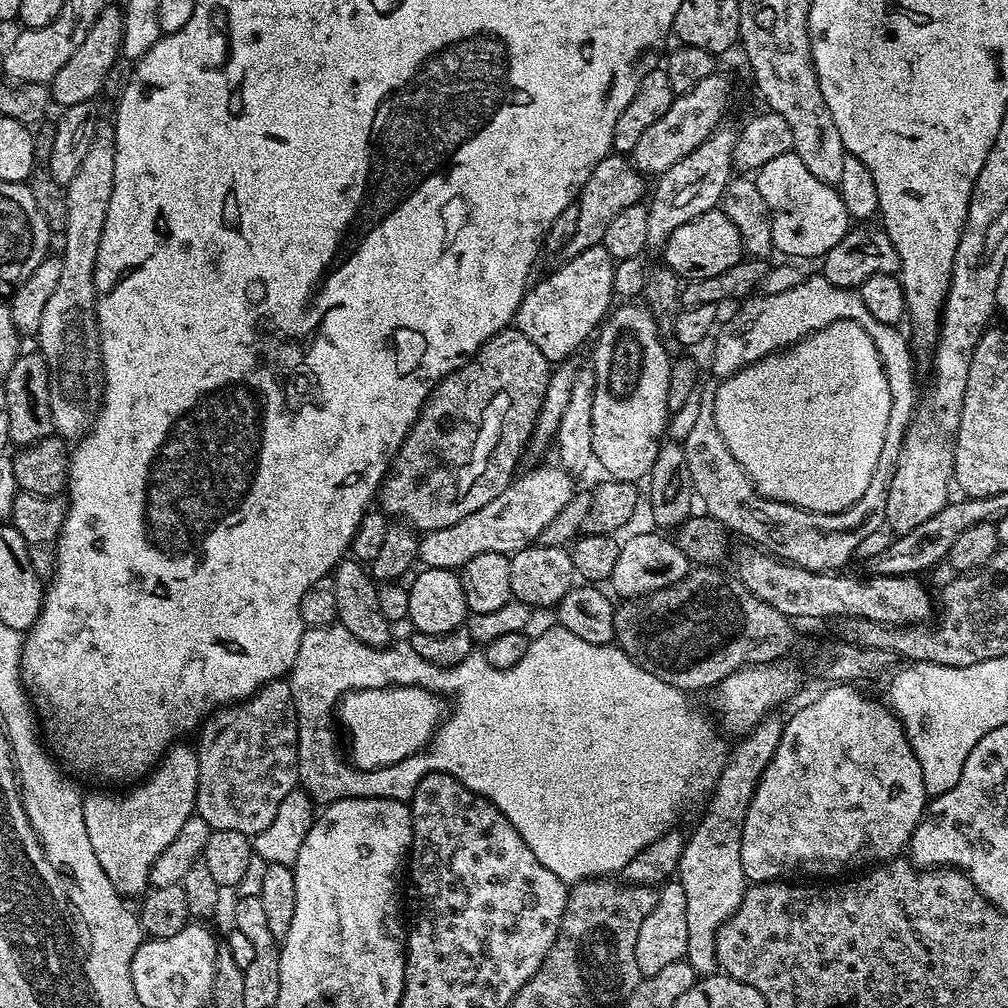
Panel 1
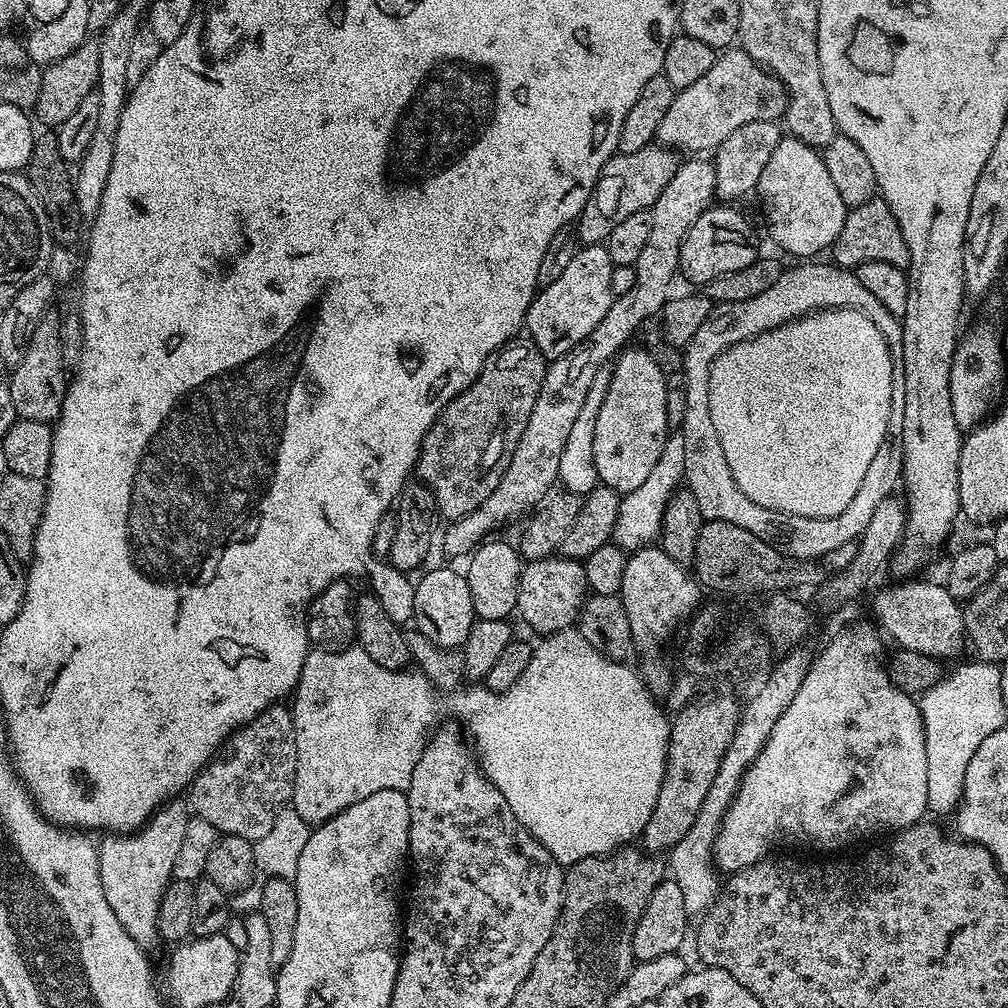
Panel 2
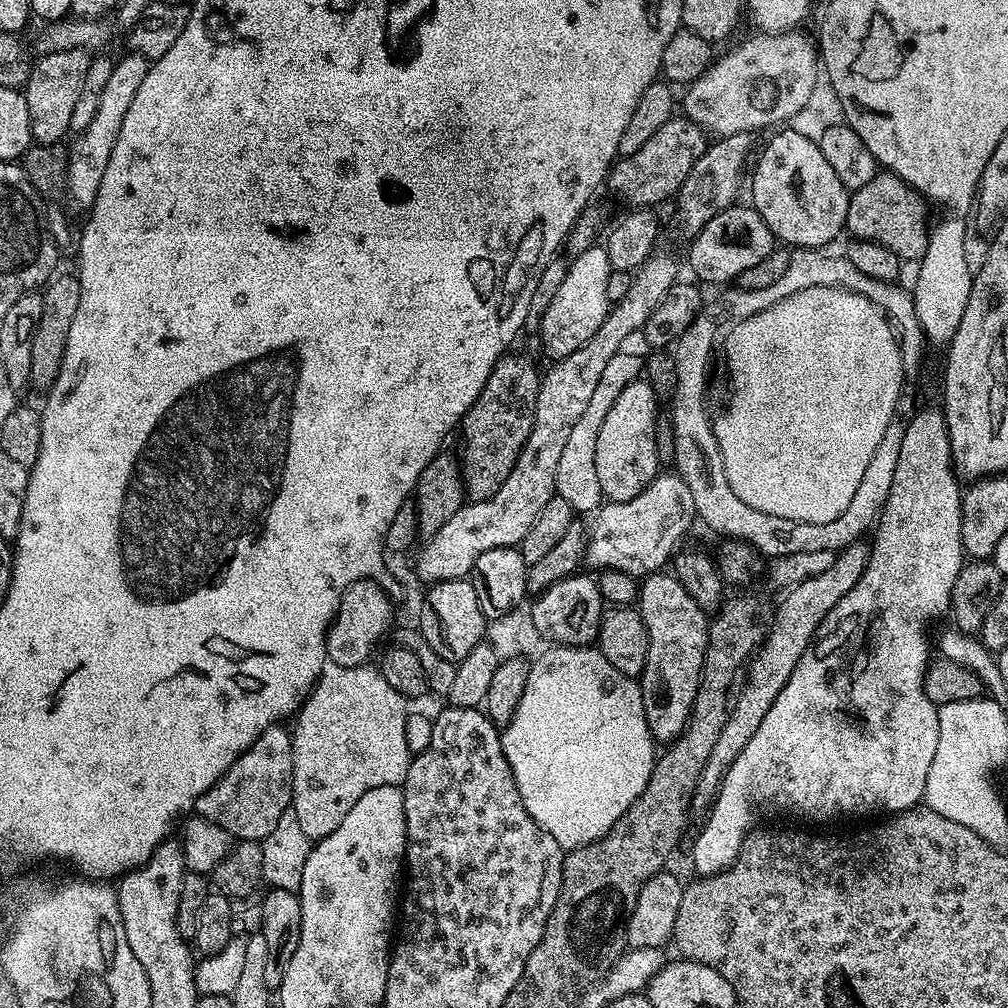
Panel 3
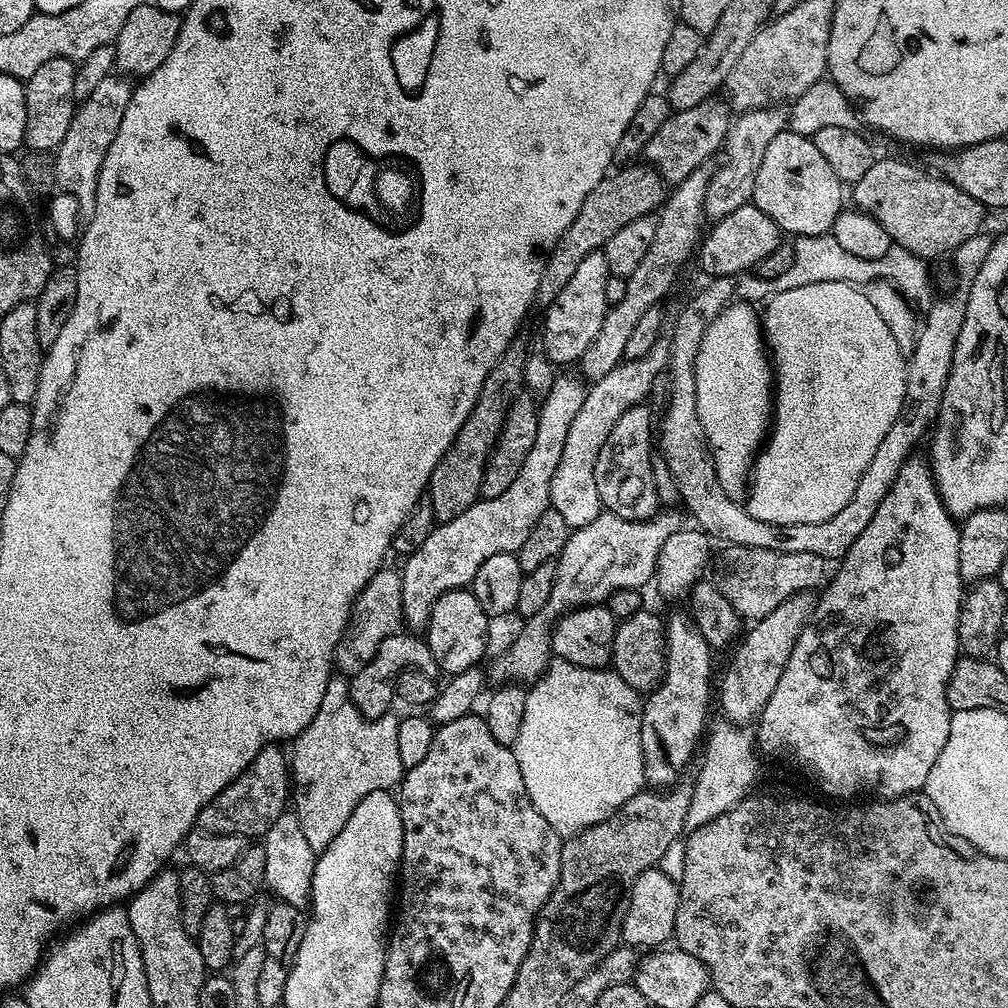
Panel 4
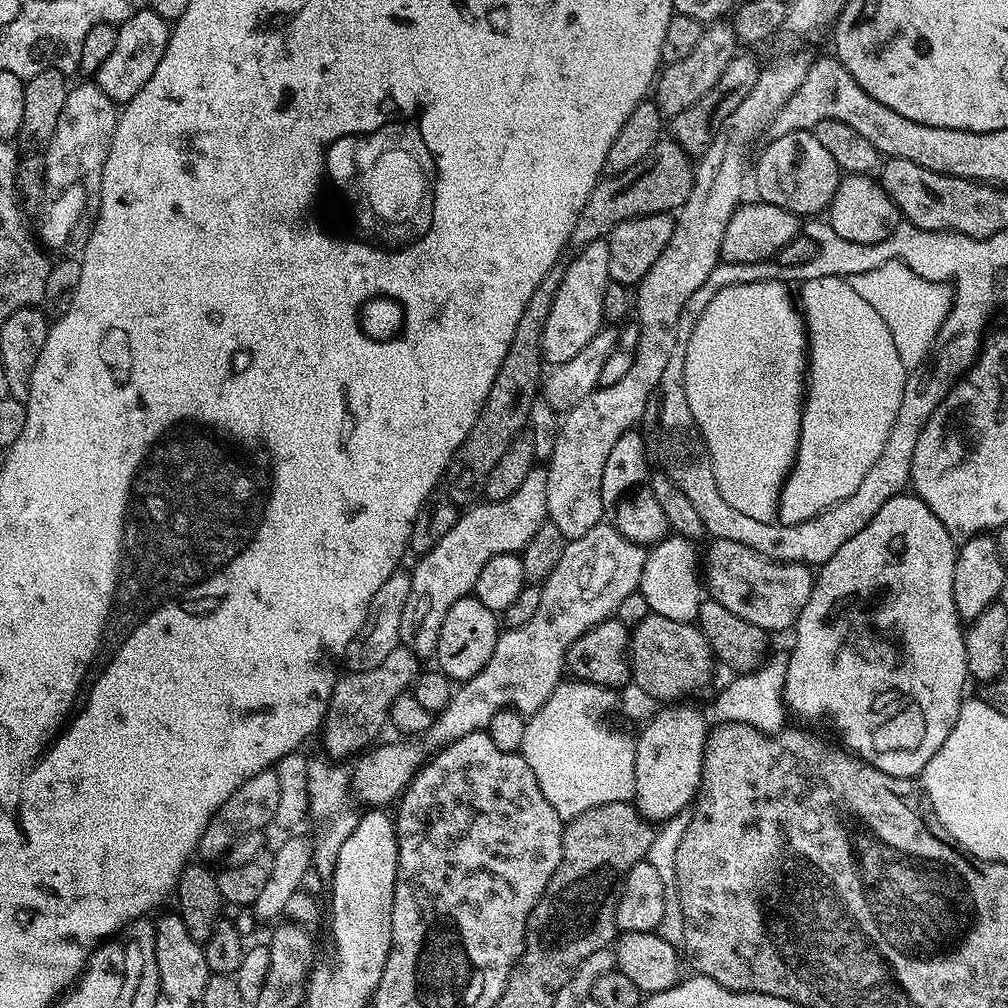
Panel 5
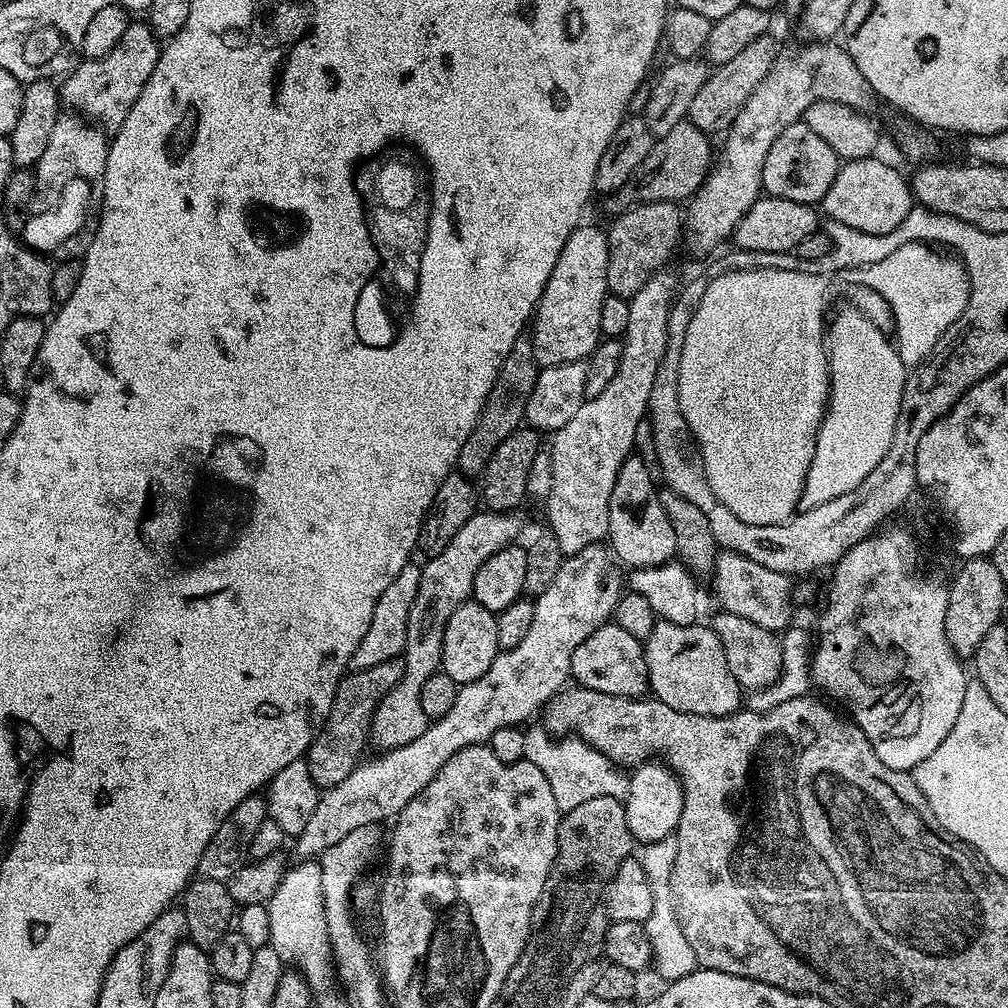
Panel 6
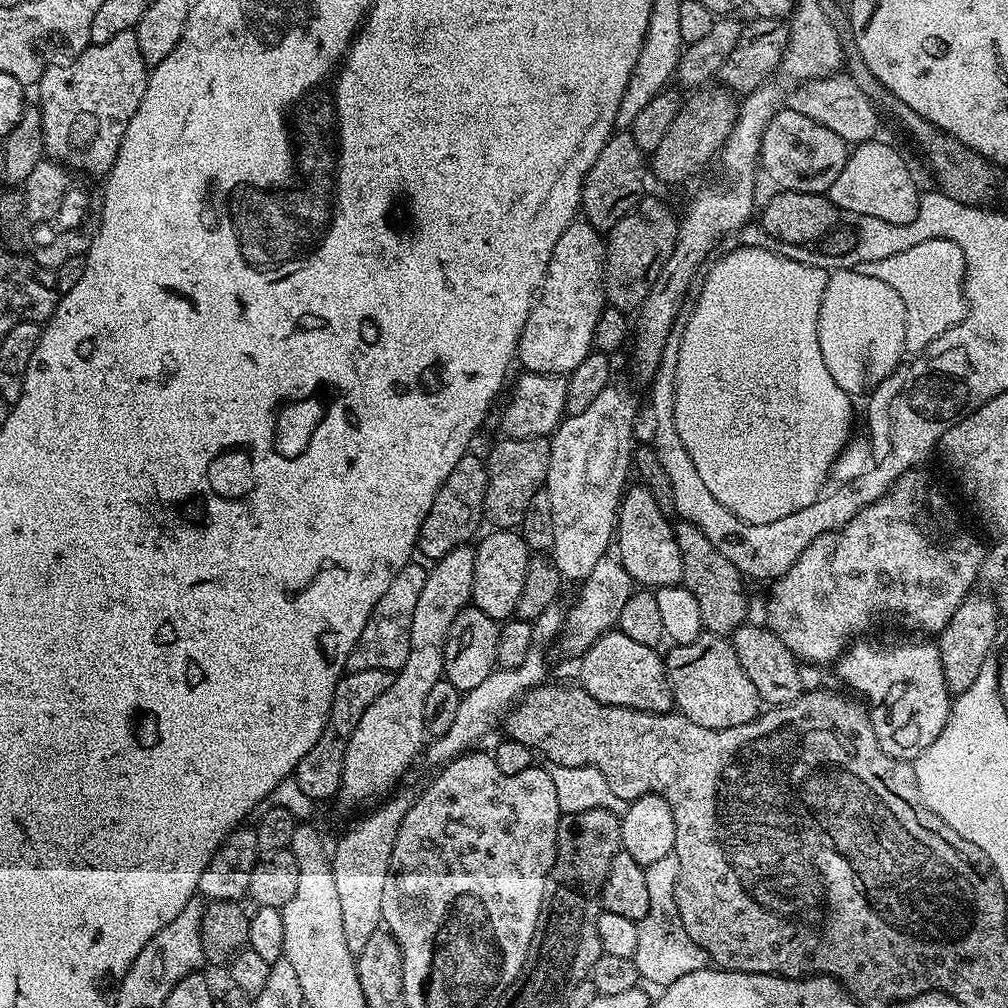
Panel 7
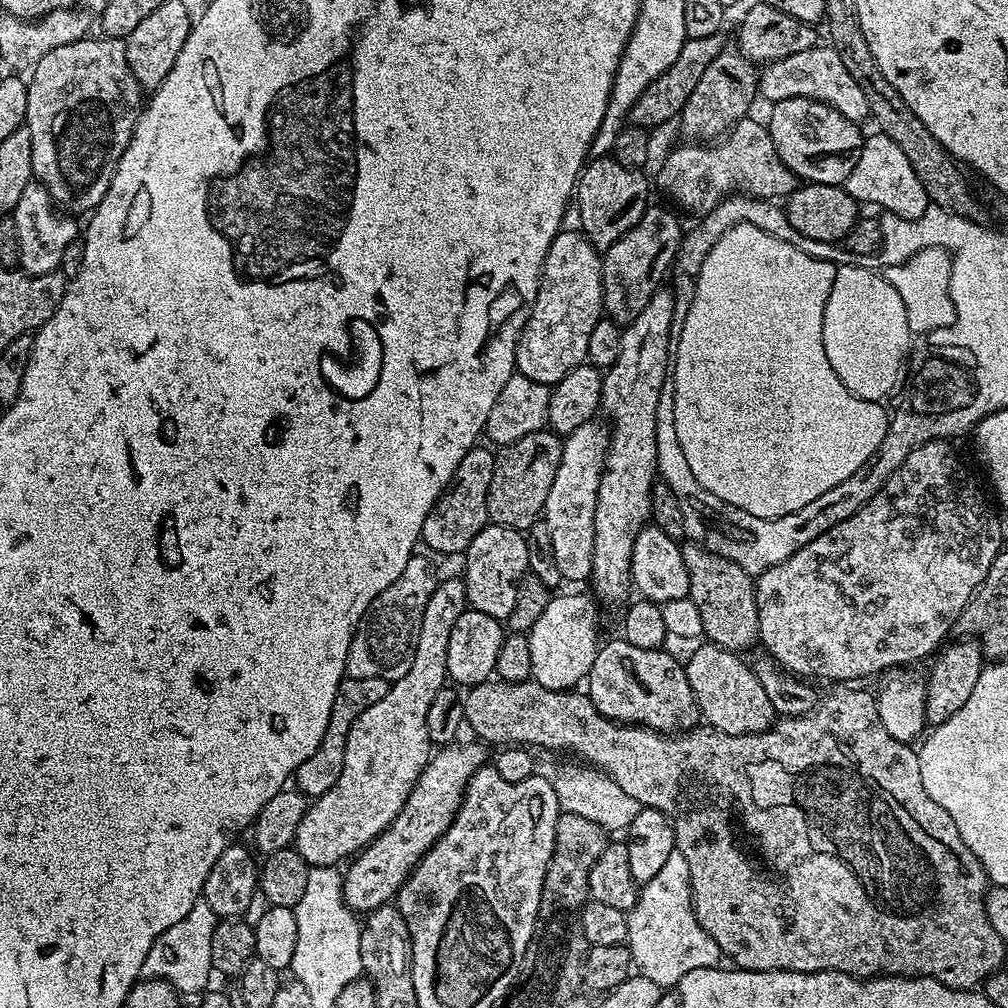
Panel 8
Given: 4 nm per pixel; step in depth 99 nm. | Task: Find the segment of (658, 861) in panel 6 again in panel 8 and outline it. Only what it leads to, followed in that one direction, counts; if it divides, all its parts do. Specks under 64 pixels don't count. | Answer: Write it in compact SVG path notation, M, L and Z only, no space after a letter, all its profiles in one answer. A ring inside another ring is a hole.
M678 850L672 851L656 877L651 878L650 882L640 888L639 898L628 912L627 926L626 942L631 950L633 967L639 975L648 978L661 989L671 988L693 970L714 968L721 963L720 947L714 942L714 938L702 929L693 912L689 867L686 858L683 858Z

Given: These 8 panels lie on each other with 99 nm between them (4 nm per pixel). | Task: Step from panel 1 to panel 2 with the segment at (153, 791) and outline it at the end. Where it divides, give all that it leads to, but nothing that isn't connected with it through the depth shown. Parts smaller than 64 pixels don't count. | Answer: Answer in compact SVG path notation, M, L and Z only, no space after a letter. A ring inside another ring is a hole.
M169 802L156 809L143 828L131 834L109 835L104 838L108 840L98 844L102 894L106 894L106 902L110 902L110 910L118 914L118 922L122 922L126 934L130 934L130 938L134 938L134 942L145 950L161 943L162 894L173 879L174 858L178 858L190 819L189 809L183 803L176 803L180 802Z

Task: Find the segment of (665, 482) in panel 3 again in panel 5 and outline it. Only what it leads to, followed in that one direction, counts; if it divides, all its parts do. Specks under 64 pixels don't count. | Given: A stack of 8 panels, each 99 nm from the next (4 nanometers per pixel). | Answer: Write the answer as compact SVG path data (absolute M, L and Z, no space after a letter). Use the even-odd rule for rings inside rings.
M608 522L598 523L578 539L567 541L562 556L558 558L558 565L554 566L554 570L541 583L542 597L538 602L537 613L525 626L507 629L501 633L495 644L494 654L490 654L490 662L486 662L486 666L482 666L482 670L478 670L474 678L463 681L453 691L448 705L435 713L432 725L422 736L425 746L432 748L431 750L439 750L466 734L485 731L490 718L494 718L494 714L498 714L498 710L503 708L515 708L521 714L531 714L539 710L546 698L554 694L561 680L565 679L569 646L586 630L611 619L619 603L639 589L647 553L643 545L630 542Z

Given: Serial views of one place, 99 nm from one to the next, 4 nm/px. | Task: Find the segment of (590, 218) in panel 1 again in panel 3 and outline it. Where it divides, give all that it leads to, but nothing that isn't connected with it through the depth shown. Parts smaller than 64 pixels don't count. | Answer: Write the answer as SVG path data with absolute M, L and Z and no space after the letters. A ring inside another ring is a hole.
M673 118L660 127L646 141L642 150L634 150L634 154L620 156L613 163L607 177L607 187L612 187L616 196L625 196L632 206L657 206L663 200L671 201L686 182L690 170L694 170L694 162L702 158L708 148L709 137L704 129L687 118Z

